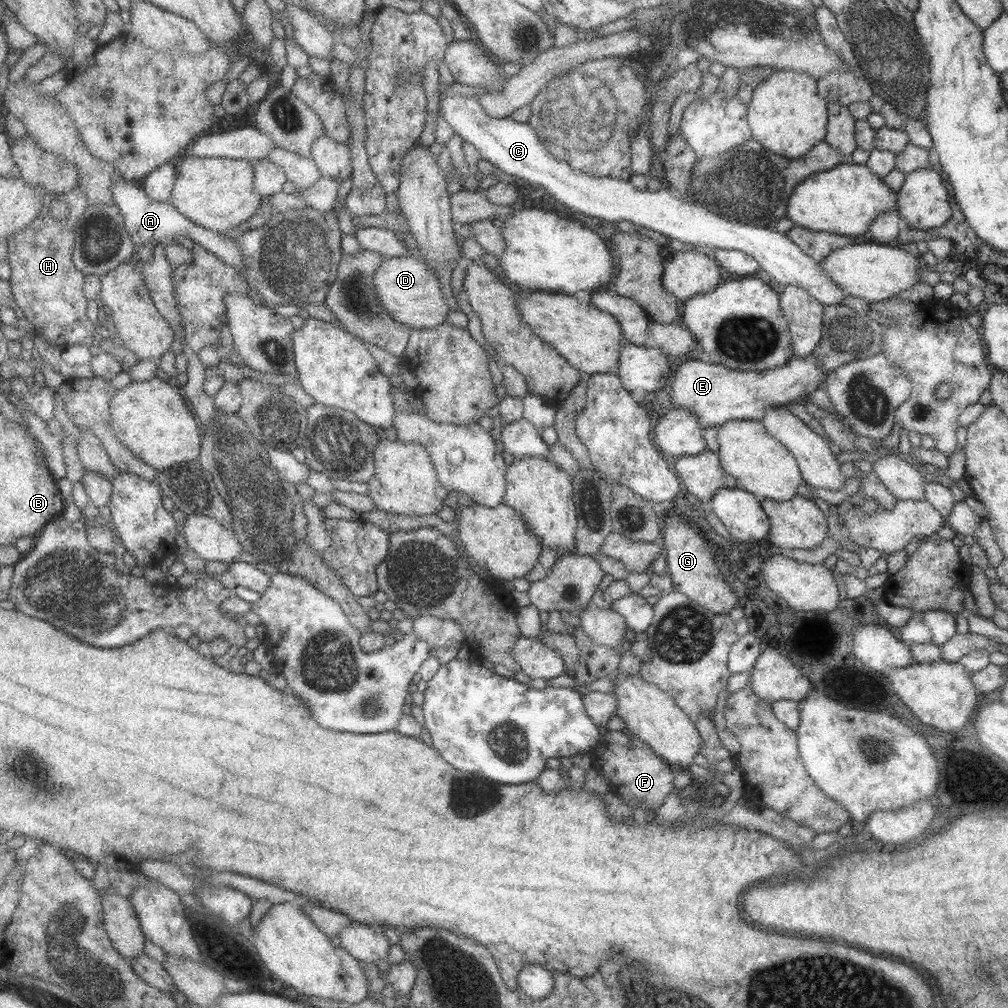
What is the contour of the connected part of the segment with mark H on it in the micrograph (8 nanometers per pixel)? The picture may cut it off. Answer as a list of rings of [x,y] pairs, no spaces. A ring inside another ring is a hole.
[[[80,186],[72,192],[61,195],[59,192],[48,192],[45,196],[45,210],[38,219],[29,224],[24,231],[16,231],[11,239],[10,261],[13,266],[11,283],[18,306],[24,311],[26,318],[32,321],[37,330],[37,336],[42,336],[56,348],[66,348],[83,345],[98,346],[104,353],[114,352],[114,356],[124,362],[124,368],[132,371],[142,361],[126,344],[120,346],[118,339],[110,341],[105,332],[98,332],[96,323],[88,316],[86,296],[86,276],[75,261],[77,245],[77,228],[80,220],[92,205],[90,197]],[[64,197],[72,207],[73,213],[68,221],[56,220],[51,215],[51,206],[56,199]]]

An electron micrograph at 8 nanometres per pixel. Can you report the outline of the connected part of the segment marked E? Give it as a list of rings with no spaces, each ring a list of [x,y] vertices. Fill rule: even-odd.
[[[812,355],[806,358],[792,357],[784,366],[765,371],[734,370],[720,364],[704,362],[704,360],[690,360],[690,362],[683,362],[678,370],[674,370],[672,386],[666,396],[670,401],[672,396],[672,408],[678,407],[684,411],[690,411],[698,417],[703,428],[718,427],[729,420],[760,421],[771,408],[792,408],[795,403],[802,404],[809,399],[812,392],[823,388],[827,375],[827,370],[822,368],[818,358]]]

